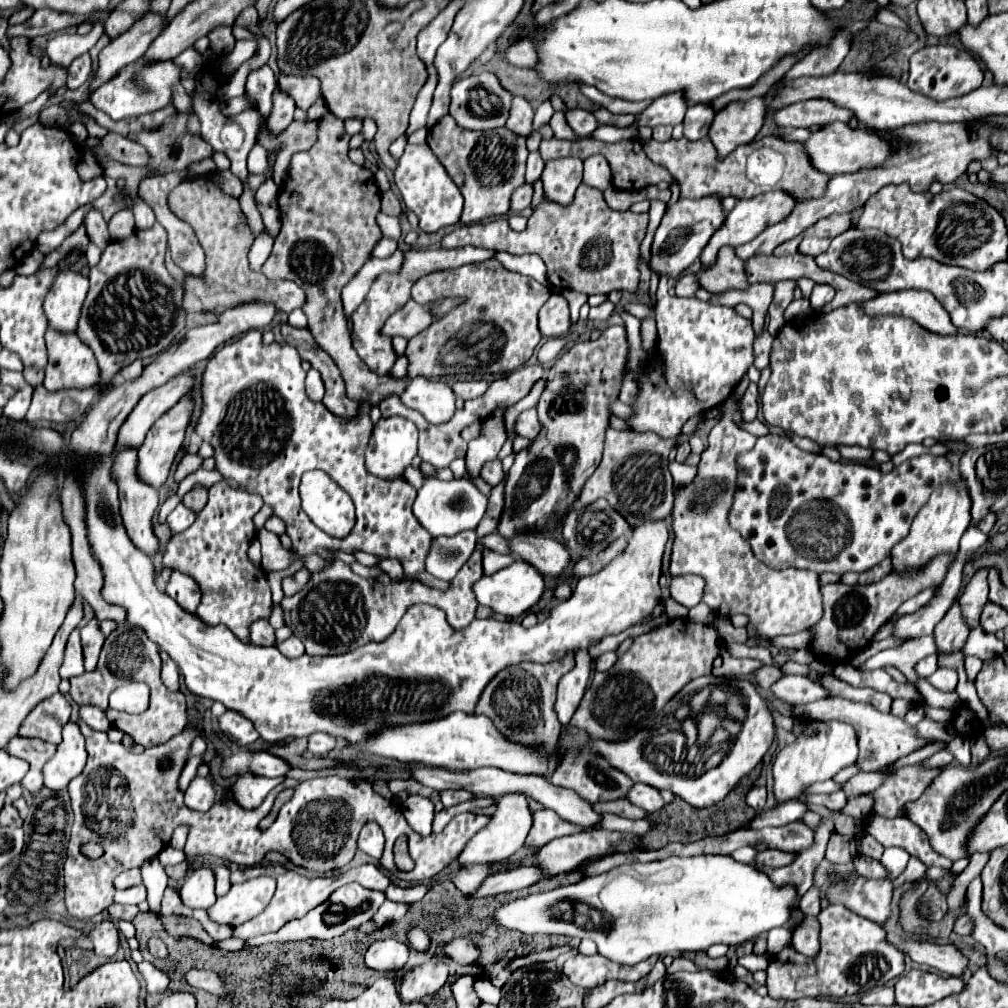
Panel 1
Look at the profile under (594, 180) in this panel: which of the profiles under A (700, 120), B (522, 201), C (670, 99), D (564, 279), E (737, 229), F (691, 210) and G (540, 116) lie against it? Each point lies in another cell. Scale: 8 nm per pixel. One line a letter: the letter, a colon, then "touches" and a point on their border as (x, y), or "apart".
A: apart
B: apart
C: apart
D: touches (592, 186)
E: apart
F: apart
G: apart

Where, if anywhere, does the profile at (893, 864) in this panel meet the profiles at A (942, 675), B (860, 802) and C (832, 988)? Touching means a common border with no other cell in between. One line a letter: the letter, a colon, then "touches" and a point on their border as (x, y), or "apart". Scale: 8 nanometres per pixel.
A: apart
B: apart
C: apart

